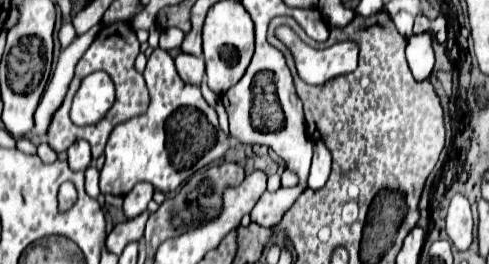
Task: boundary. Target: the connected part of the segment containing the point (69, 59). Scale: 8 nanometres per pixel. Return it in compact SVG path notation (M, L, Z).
M93 27L87 33L77 35L75 41L67 49L61 51L57 69L55 69L55 73L53 73L53 77L51 77L51 81L49 81L43 97L41 97L41 103L39 103L39 107L34 114L35 129L37 129L39 135L45 135L45 131L49 127L49 121L51 121L51 115L63 103L63 97L67 93L67 87L69 87L69 81L73 77L75 65L81 59L81 55L89 49L89 45L93 43L97 31L99 31L99 27Z

